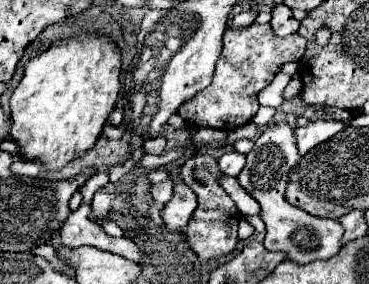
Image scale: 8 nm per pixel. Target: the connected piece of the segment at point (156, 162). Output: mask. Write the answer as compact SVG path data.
M173 149L173 151L165 153L165 155L159 155L159 157L155 157L155 155L145 155L145 157L141 157L137 163L139 163L141 167L145 167L147 171L153 171L153 169L165 167L165 165L169 165L171 161L179 159L179 157L183 155L183 151L185 151L185 149Z

